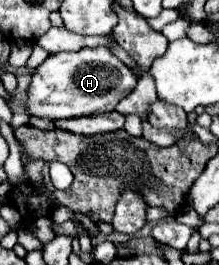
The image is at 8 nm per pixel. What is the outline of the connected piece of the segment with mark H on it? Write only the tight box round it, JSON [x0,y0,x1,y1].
[25,47,137,121]

